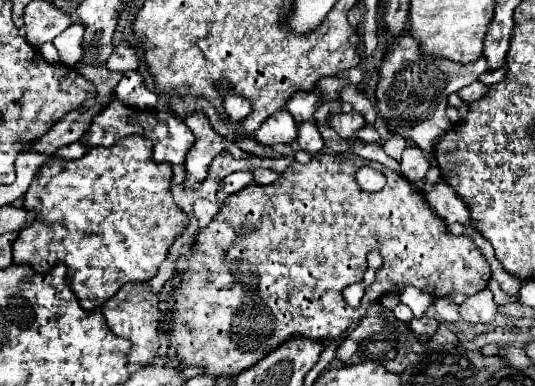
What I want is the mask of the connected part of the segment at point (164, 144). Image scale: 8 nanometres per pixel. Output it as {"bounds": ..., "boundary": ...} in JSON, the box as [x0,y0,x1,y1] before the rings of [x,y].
{"bounds":[147,112,195,164],"boundary":[[[159,112],[155,114],[155,118],[155,128],[147,132],[149,140],[153,142],[153,158],[157,162],[183,164],[187,152],[195,144],[193,132],[175,114]]]}

